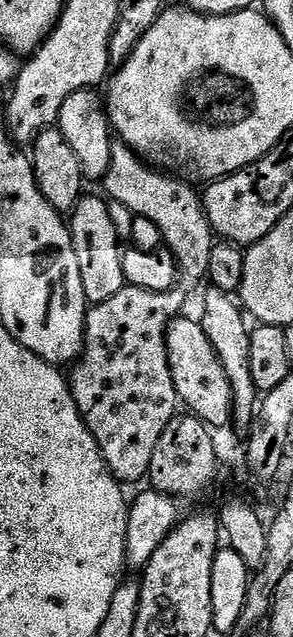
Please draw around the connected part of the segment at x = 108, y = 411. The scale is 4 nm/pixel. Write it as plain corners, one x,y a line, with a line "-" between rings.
114,144
111,167
105,176
103,188
112,200
123,203
123,207
127,207
136,216
151,219
151,223
159,227
164,248
172,252
178,267
177,284
172,289
147,291
126,285
119,291
119,295
107,299
107,303
92,306
85,314
85,346
72,366
73,374
70,372
67,377
75,407
79,407
83,423
87,423
95,443
99,443
99,451
113,478
122,483
144,482
148,478
151,458
155,456
155,446
163,436
163,430
179,413
175,383
171,379
171,363
167,359
165,332
184,310
181,308
189,297
189,289
185,285
197,285
208,278
215,234
205,214
202,194
198,190
196,193
193,190
196,188
188,180
170,175
142,161
132,149
123,144

